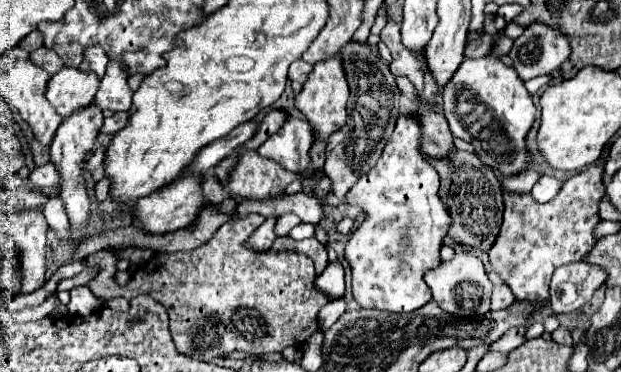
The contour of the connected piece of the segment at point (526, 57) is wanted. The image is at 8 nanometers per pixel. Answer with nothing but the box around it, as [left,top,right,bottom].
[509,21,569,81]

